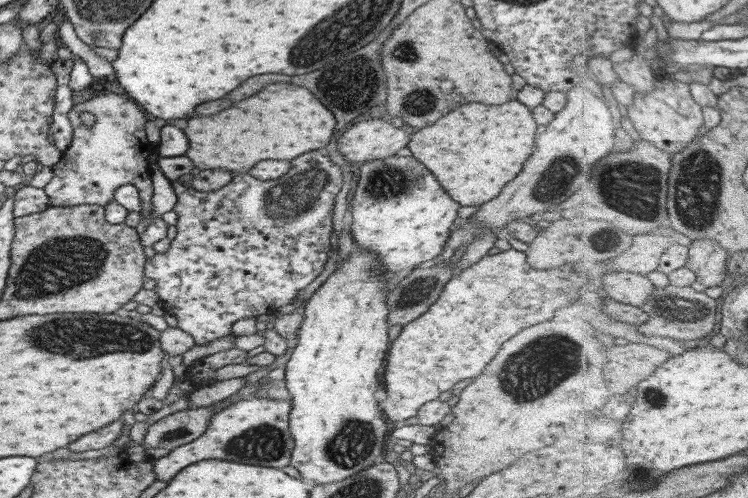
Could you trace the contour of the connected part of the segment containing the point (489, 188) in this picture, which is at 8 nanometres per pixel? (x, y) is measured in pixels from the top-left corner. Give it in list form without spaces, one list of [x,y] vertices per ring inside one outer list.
[[[509,100],[501,106],[463,104],[427,128],[410,135],[407,148],[441,184],[459,206],[480,206],[499,194],[499,190],[521,170],[533,150],[535,122],[531,112]]]

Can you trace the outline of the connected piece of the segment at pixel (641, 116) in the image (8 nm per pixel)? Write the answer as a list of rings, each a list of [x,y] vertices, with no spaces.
[[[659,78],[655,91],[634,95],[628,117],[643,140],[677,155],[703,134],[704,108],[693,99],[690,88],[691,85],[687,83]]]

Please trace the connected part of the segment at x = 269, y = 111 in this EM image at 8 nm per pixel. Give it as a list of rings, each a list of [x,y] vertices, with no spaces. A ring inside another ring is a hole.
[[[271,84],[263,88],[261,92],[257,92],[255,96],[241,100],[223,112],[187,120],[183,134],[189,140],[187,156],[195,168],[199,170],[223,168],[223,170],[235,172],[239,168],[251,170],[251,166],[255,166],[259,160],[291,160],[303,152],[321,148],[329,142],[333,134],[333,126],[335,126],[335,120],[331,112],[321,102],[317,102],[315,96],[311,96],[311,92],[299,86],[291,86],[291,84]]]

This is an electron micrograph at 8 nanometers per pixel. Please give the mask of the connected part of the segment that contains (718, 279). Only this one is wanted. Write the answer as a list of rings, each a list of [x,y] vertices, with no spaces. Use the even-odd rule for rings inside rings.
[[[713,240],[692,242],[686,264],[697,274],[697,281],[707,288],[723,286],[728,282],[727,260],[729,252]]]

